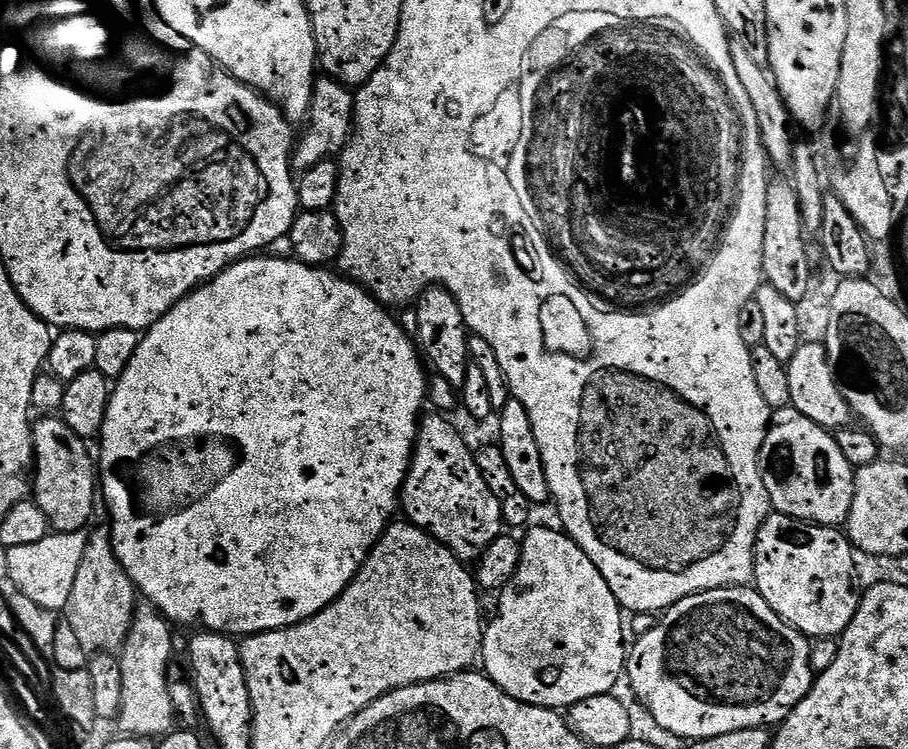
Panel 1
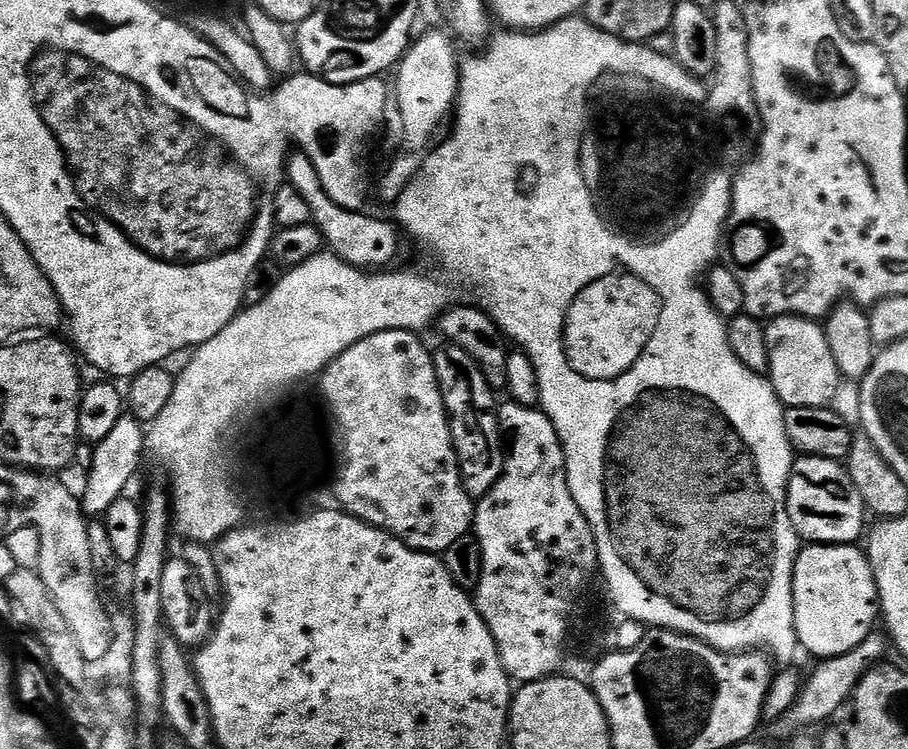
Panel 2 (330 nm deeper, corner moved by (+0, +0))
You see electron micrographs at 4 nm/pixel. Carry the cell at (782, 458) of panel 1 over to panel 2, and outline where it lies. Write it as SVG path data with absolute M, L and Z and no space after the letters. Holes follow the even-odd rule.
M800 456L793 459L792 473L788 479L788 513L790 514L790 522L794 526L797 536L801 541L811 542L813 544L851 544L857 543L856 539L863 537L866 532L866 524L864 528L864 516L866 517L866 509L862 502L862 494L858 494L858 486L854 486L854 482L848 476L848 469L843 463L835 460L827 460L826 458L818 458L817 456Z

